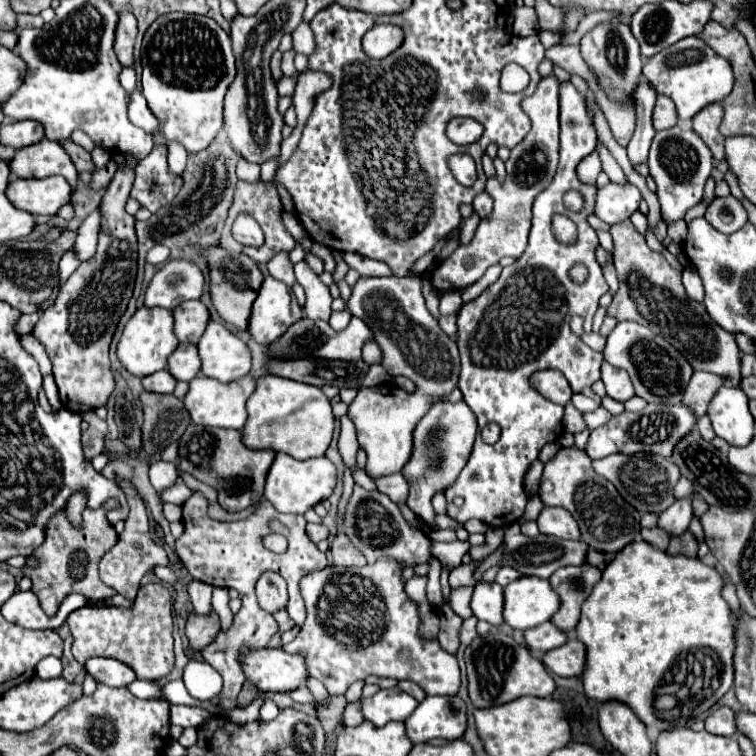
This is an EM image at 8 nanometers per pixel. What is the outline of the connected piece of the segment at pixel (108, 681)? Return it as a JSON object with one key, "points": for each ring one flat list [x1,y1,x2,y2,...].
{"points":[[93,657,85,663,85,669,97,683,109,687,127,687,131,681,135,681,135,673,117,659]]}

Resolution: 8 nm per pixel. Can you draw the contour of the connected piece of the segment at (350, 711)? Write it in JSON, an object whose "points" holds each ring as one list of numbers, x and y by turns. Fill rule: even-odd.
{"points":[[359,699,359,701,353,701,345,707,343,723,345,725,359,725,361,721,363,721,363,717,361,717,361,699]]}

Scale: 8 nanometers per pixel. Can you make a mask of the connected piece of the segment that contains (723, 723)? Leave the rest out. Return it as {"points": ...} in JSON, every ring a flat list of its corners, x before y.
{"points":[[719,707,715,709,707,719,705,719,705,729,713,735,725,735,725,737,731,737,737,733,737,727,735,727,735,719,733,719,733,709,729,707]]}

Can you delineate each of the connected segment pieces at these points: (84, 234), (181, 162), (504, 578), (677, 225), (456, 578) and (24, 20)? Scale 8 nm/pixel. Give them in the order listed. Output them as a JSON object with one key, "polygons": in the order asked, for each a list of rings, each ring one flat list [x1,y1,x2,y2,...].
{"polygons":[[[97,209,83,221,83,225,79,227,79,237,73,245,75,255,79,261,91,259,91,255,95,253,97,247,97,231,99,231,99,213]],[[169,143,169,171,173,175,181,175,185,171,185,163,187,163,187,151,183,149,183,145,179,143]],[[503,565,501,569,499,569,499,573,497,573,497,577,495,577,495,581,499,583,499,585,507,585,509,581,515,581,517,577,521,577,521,573,517,573,513,567,509,567,509,565]],[[678,220,667,225,667,235,677,244,683,243,686,239,688,229,684,220]],[[471,561,469,565,459,565,457,569,451,571,449,575,449,585,451,589,457,589,457,587,465,587,465,585,475,585,475,579,473,579,473,569,475,569,477,561]],[[17,15,17,25,23,27,43,27,43,19,41,15]]]}

